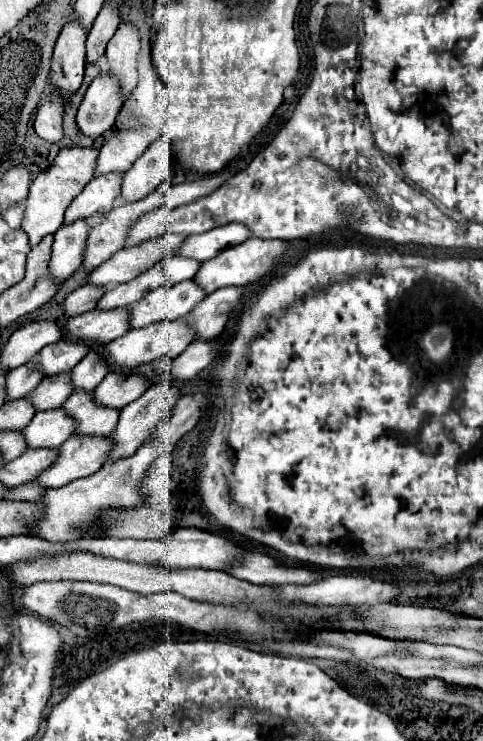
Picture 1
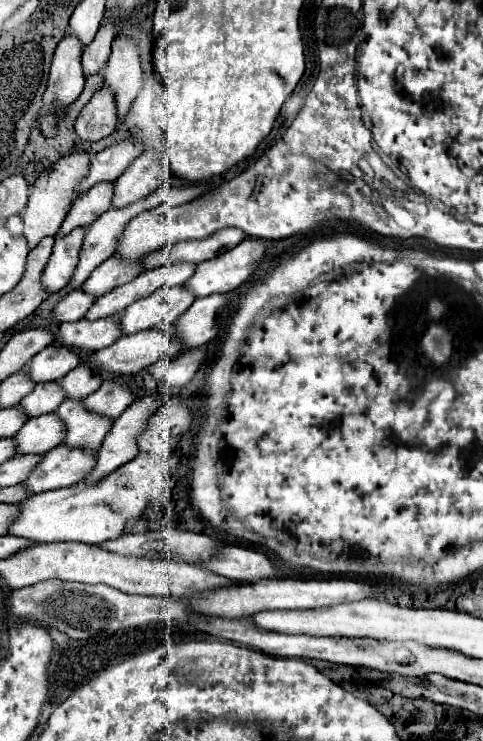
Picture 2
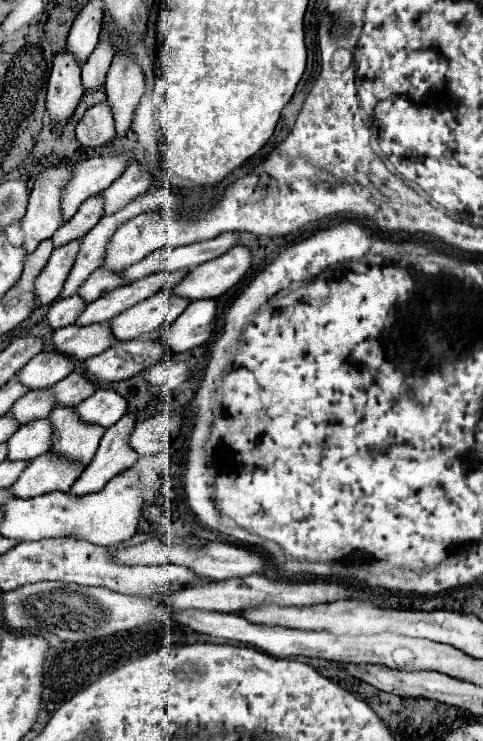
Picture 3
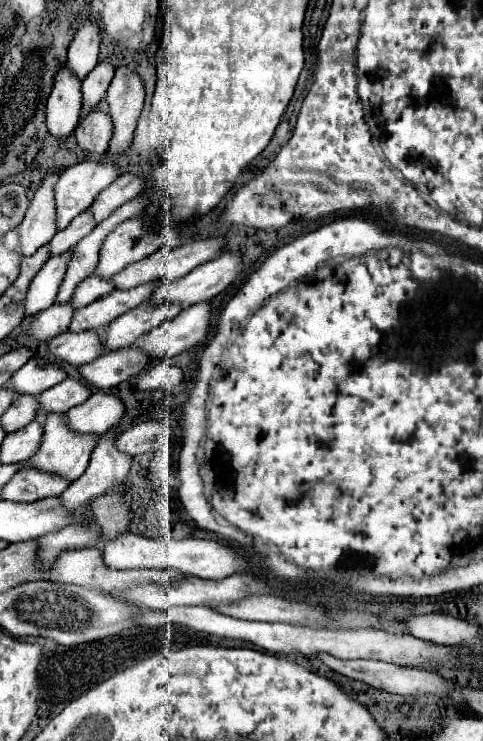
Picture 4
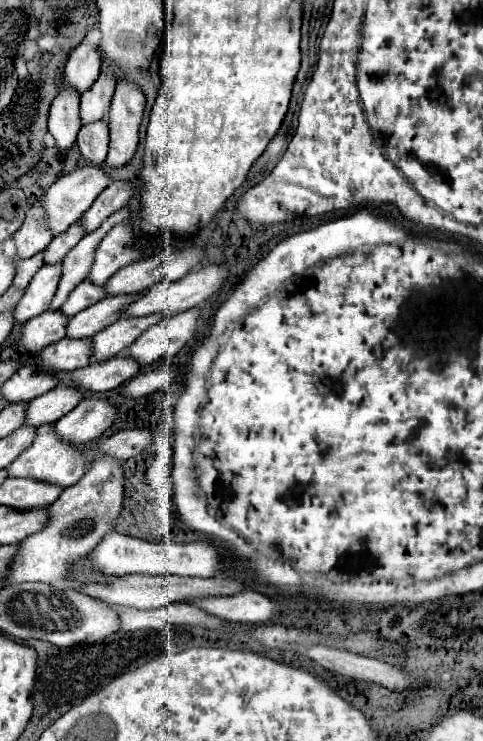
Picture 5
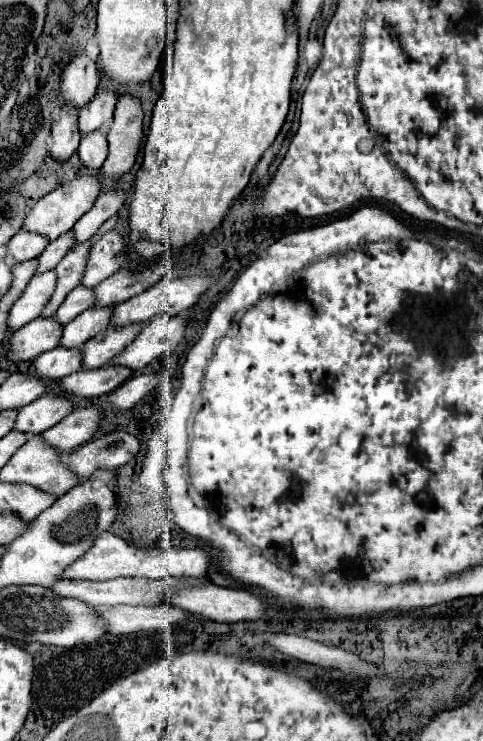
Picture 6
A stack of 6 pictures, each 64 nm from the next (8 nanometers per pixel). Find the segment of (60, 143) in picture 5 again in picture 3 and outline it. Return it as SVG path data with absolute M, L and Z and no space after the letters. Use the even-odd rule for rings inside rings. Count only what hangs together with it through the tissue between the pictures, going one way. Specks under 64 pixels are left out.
M68 52L56 54L46 96L48 120L54 122L58 128L62 128L76 112L76 106L82 96L84 88L80 80L78 62Z

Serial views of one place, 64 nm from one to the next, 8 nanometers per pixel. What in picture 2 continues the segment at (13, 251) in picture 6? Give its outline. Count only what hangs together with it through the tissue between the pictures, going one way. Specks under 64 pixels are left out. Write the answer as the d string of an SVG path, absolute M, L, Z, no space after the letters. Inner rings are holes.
M70 154L60 158L52 168L40 172L40 176L36 178L32 190L30 190L30 198L26 204L26 210L22 212L22 220L24 220L24 238L28 240L28 248L36 248L36 244L46 238L46 236L56 236L60 224L64 222L68 210L70 210L70 202L72 202L72 194L80 182L80 178L84 178L88 172L88 154Z

